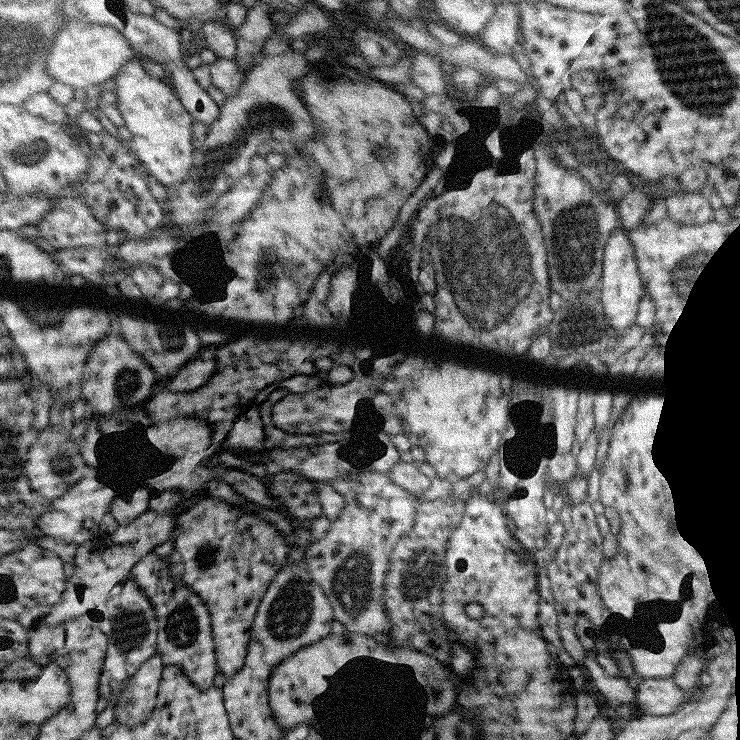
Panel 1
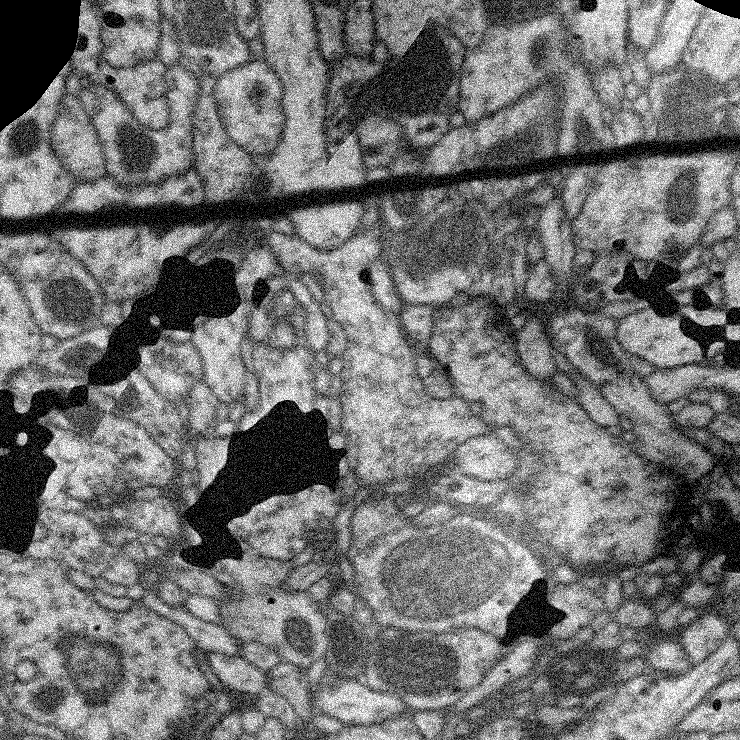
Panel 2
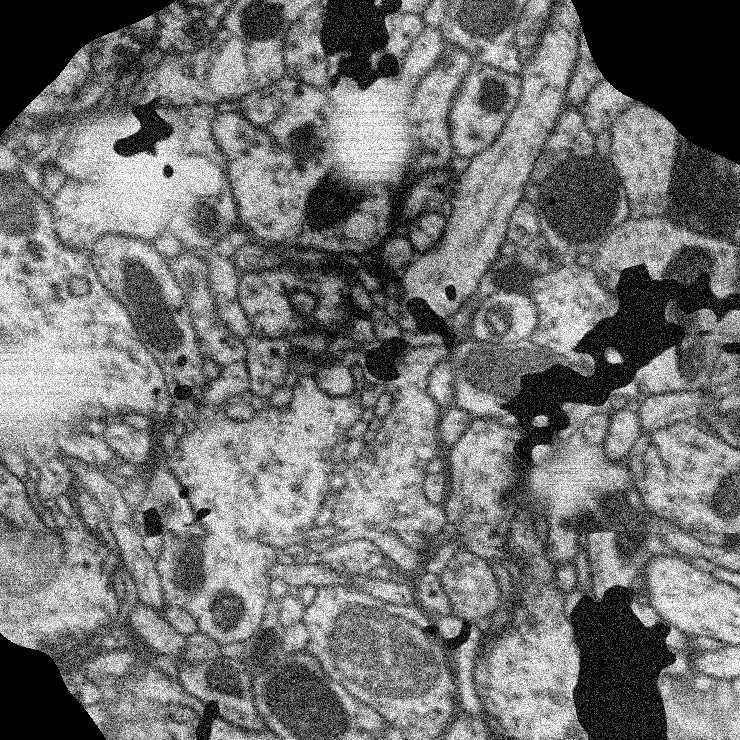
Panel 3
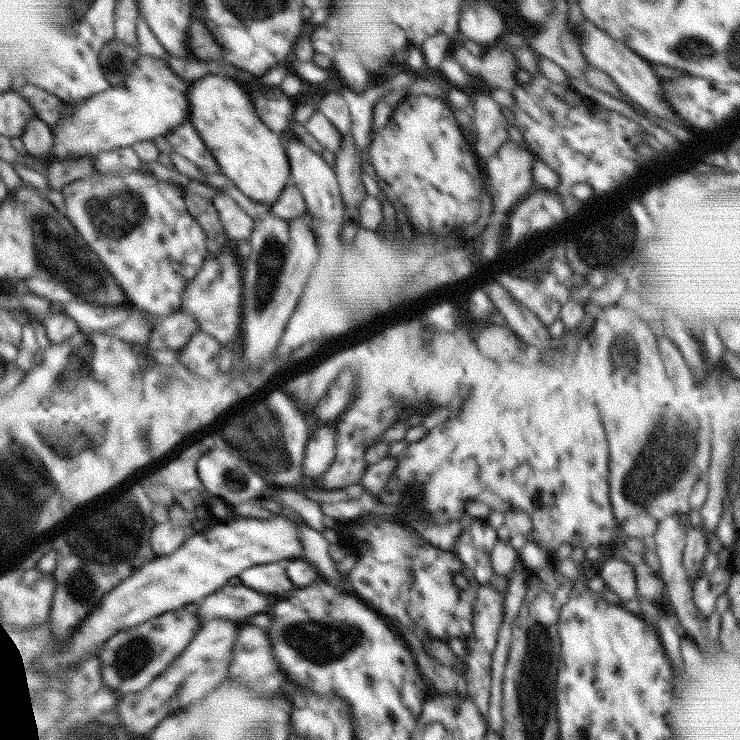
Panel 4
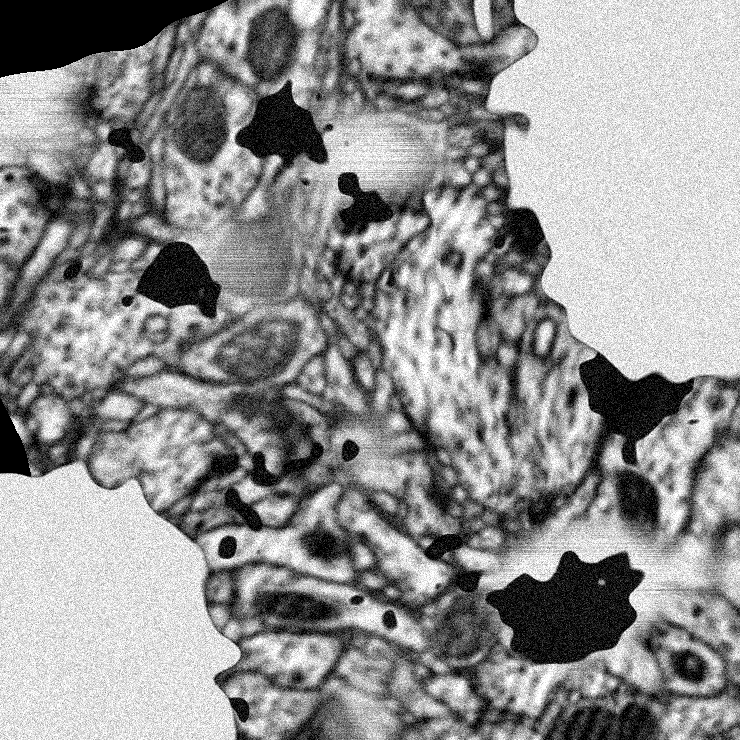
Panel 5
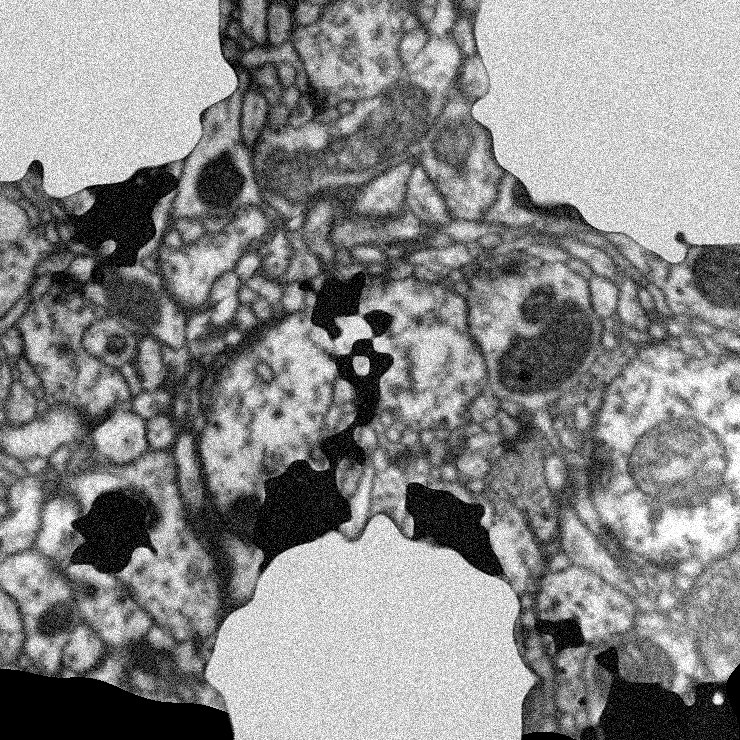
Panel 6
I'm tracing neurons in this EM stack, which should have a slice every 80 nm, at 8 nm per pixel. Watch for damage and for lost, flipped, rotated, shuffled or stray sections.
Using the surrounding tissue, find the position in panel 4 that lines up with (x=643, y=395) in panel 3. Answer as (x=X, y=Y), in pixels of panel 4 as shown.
(x=149, y=351)

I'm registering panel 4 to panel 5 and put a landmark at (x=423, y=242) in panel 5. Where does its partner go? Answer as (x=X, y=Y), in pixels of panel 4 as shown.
(x=594, y=464)

